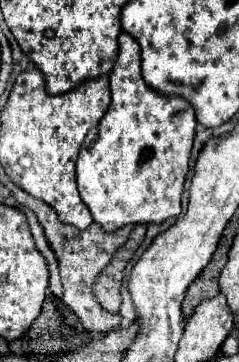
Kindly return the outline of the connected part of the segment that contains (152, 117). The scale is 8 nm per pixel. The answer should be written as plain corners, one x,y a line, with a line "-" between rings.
120,33
118,37
118,59
110,73
110,89
112,103
100,123
84,139
76,161
76,181
82,201
104,231
116,231
136,223
162,223
168,217
178,217
182,211
180,199
196,133
192,105
184,97
160,95
144,83
140,73
140,47
128,33

